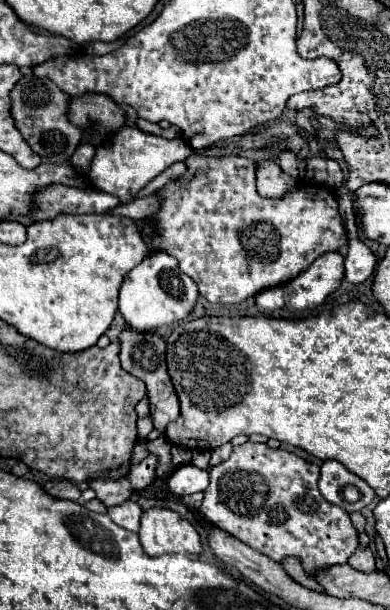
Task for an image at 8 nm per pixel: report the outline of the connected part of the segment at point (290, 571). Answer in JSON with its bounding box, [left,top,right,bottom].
[281,557,324,592]

